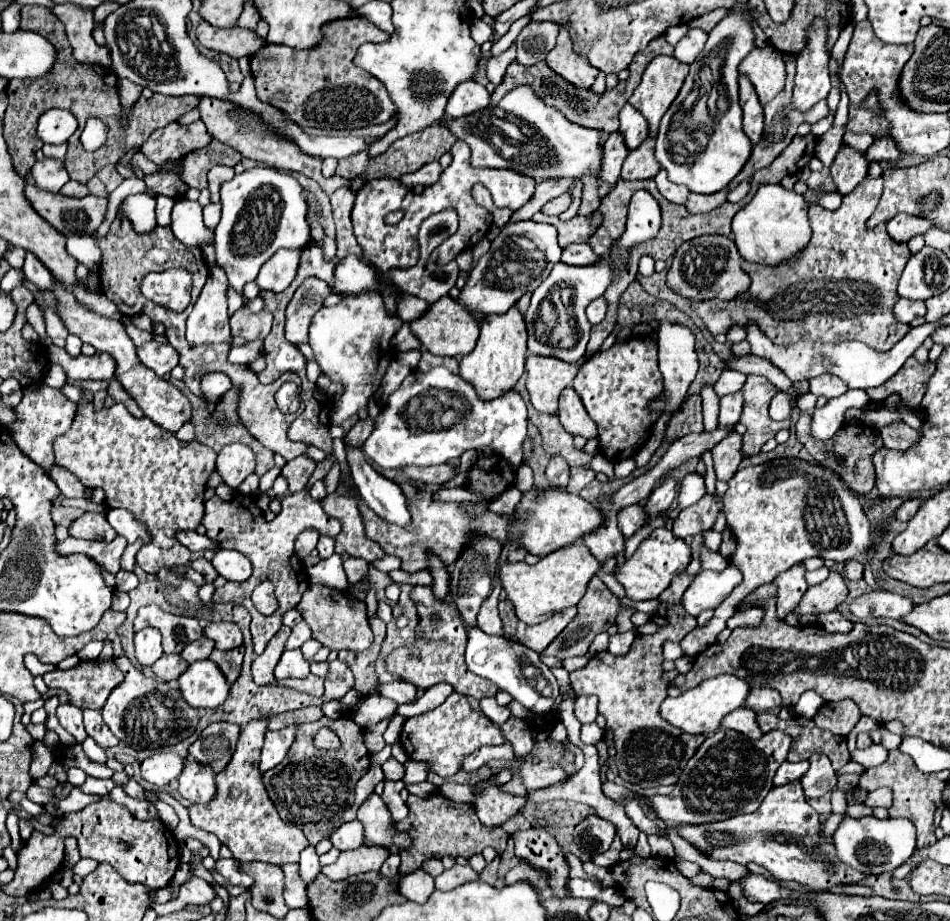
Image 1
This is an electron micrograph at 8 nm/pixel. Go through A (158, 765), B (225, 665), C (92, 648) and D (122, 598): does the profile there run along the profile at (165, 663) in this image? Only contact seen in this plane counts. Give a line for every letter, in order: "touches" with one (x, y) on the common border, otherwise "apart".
A: apart
B: apart
C: apart
D: apart

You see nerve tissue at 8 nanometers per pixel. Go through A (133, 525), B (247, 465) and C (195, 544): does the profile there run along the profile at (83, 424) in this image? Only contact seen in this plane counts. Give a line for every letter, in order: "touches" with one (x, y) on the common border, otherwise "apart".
A: touches (138, 519)
B: touches (215, 461)
C: touches (179, 541)

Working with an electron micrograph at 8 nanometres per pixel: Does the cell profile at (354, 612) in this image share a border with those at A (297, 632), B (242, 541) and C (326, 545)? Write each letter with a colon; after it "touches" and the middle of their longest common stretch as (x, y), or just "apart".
A: touches (308, 628)
B: touches (302, 595)
C: apart

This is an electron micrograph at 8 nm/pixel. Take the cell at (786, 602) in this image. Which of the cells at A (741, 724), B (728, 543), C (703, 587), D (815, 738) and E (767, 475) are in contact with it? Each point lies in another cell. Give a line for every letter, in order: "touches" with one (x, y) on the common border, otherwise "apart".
A: apart
B: apart
C: apart
D: apart
E: touches (786, 569)

